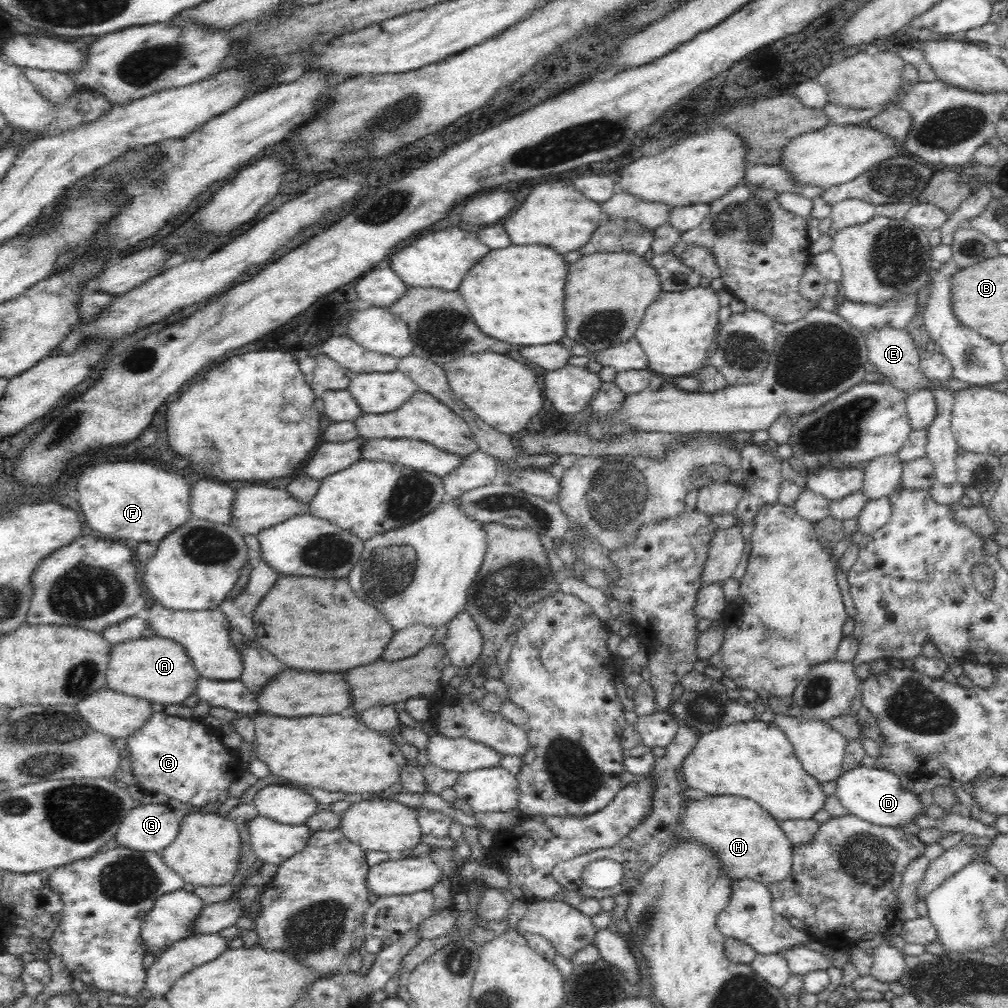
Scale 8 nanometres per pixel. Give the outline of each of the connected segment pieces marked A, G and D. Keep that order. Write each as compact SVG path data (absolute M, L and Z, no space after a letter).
M155 635L112 645L106 666L105 688L166 706L181 704L190 694L195 694L196 680L200 677L182 645Z
M137 804L120 824L114 839L118 847L160 853L178 834L180 820L169 804Z
M858 766L842 770L842 774L834 781L836 781L836 798L846 808L847 814L853 814L872 824L892 827L910 824L914 821L914 816L921 813L922 802L916 793L903 788L900 778L884 768Z

